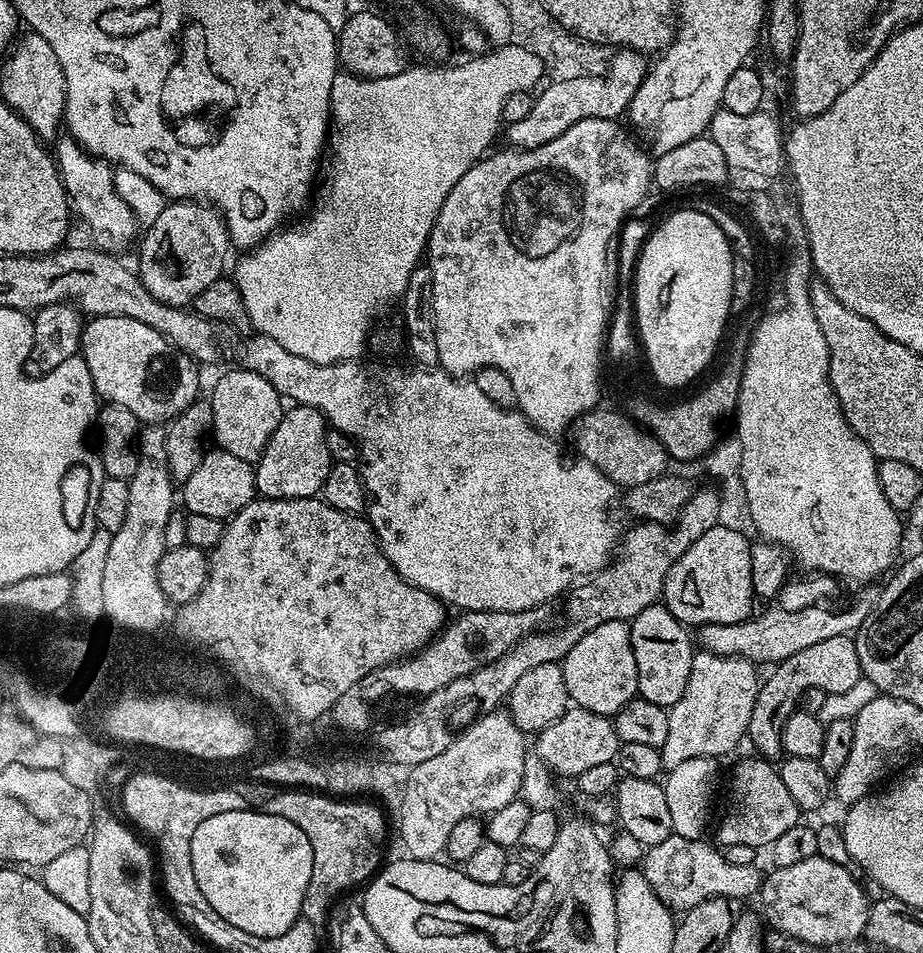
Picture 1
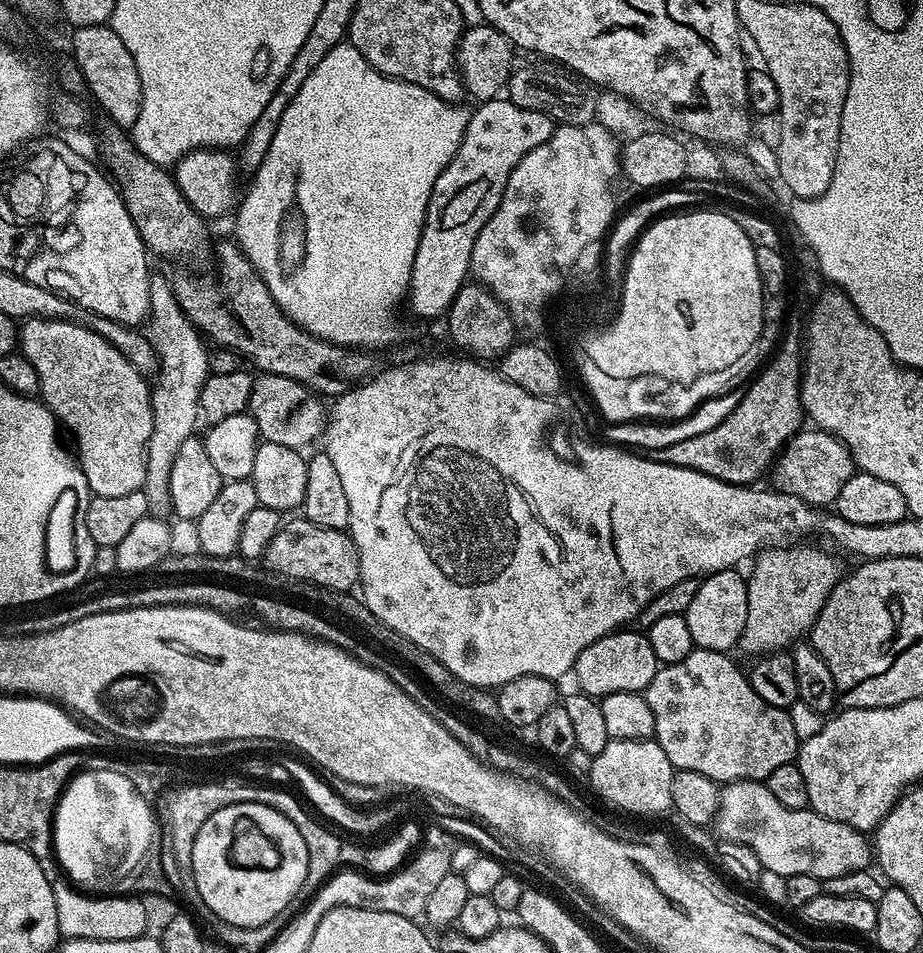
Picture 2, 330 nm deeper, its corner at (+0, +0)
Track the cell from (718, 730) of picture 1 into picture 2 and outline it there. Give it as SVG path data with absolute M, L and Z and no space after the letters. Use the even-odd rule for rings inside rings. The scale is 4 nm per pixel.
M797 542L783 548L765 548L755 557L752 576L747 577L746 630L742 630L738 645L748 658L787 649L803 637L800 636L803 632L811 633L812 624L842 575L839 562L831 556L833 553L823 552L812 544L815 543Z

